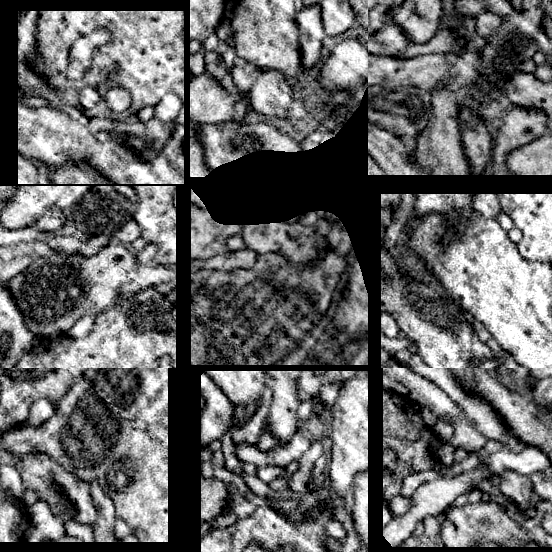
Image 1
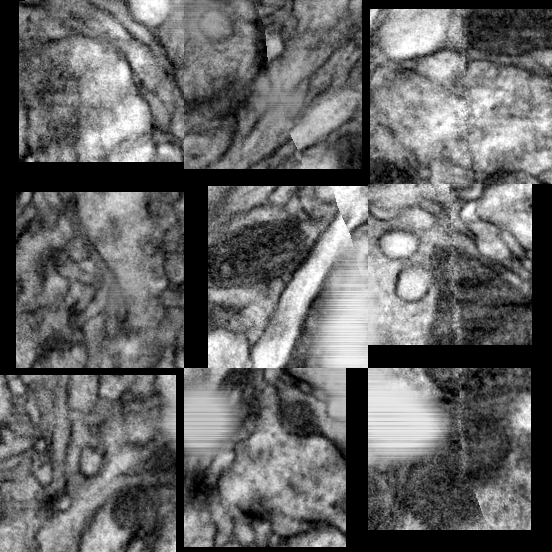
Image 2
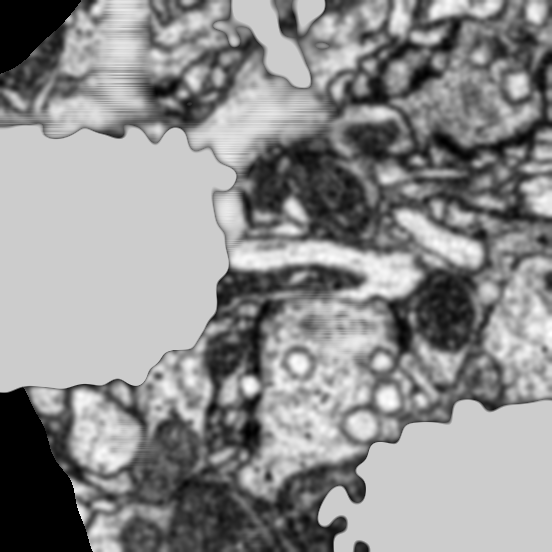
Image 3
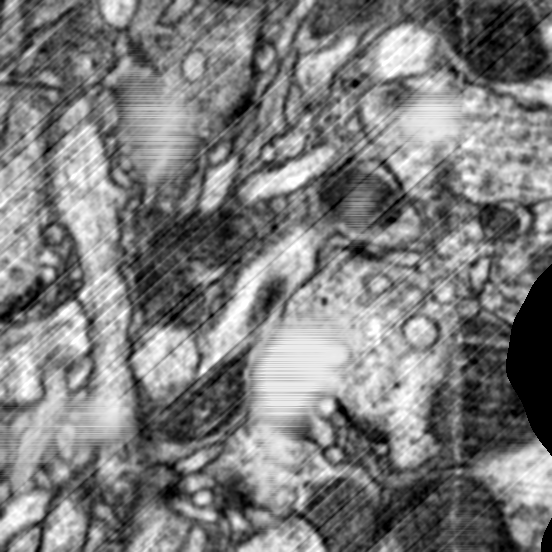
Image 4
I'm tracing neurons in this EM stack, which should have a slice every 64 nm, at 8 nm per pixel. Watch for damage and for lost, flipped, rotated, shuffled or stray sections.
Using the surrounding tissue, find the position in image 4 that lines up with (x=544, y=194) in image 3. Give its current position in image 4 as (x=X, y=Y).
(x=319, y=57)

